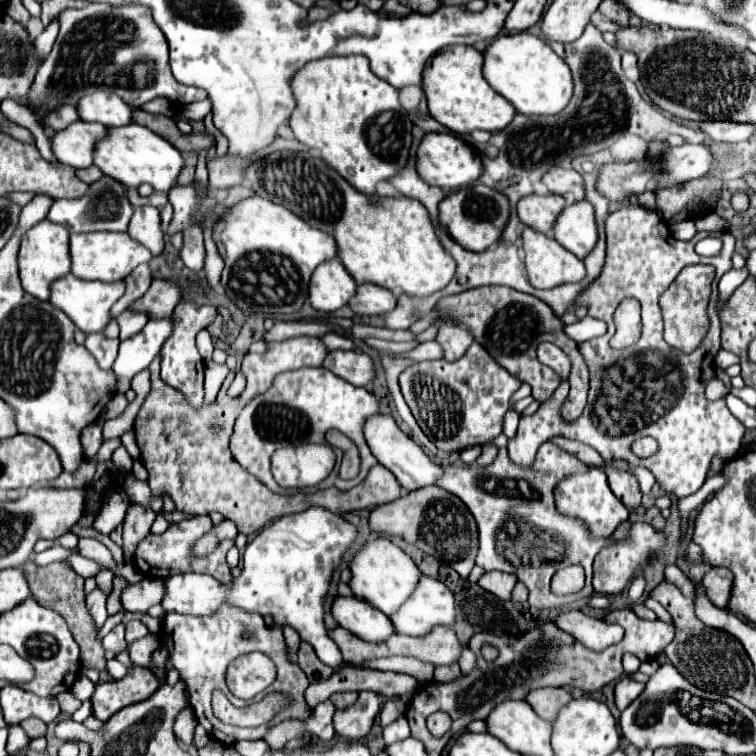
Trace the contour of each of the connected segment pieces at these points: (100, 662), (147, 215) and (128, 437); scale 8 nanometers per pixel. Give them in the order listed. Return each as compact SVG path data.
M28 561L24 565L24 573L26 573L26 579L28 579L28 585L30 585L30 591L34 595L34 599L42 605L42 607L48 607L48 609L54 609L56 613L60 613L76 643L80 645L80 659L82 659L82 665L88 667L88 669L96 669L96 671L106 671L106 657L104 657L104 647L102 647L102 639L98 637L100 631L86 607L86 593L84 593L84 577L80 577L78 573L74 573L66 563L50 563L46 567L38 567L34 565L32 561Z
M152 205L134 207L134 215L130 219L128 233L132 239L142 243L152 251L152 255L158 255L164 249L164 233L160 229L160 213Z
M130 429L128 433L122 435L122 445L126 447L126 451L130 453L132 459L138 459L138 445L136 445L136 439L134 439L134 431Z

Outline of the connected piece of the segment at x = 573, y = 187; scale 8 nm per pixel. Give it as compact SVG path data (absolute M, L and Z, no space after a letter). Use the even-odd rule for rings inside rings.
M552 167L544 177L542 177L544 185L550 189L550 193L554 195L566 195L572 193L576 197L576 201L584 199L584 179L580 173L576 173L574 169L562 169L562 167Z

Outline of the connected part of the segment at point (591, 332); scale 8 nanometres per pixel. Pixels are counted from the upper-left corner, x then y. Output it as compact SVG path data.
M586 315L584 319L580 319L578 323L574 325L566 325L566 335L570 335L576 343L582 343L582 341L590 341L594 337L602 337L607 331L606 323Z

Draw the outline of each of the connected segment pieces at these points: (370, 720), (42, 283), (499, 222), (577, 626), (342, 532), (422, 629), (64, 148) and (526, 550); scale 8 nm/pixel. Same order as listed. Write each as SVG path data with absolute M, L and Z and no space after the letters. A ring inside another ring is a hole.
M360 691L358 701L354 705L342 711L338 709L334 713L334 731L348 741L358 741L370 733L378 713L380 713L378 695L372 691Z
M48 219L34 225L22 237L22 245L20 245L20 253L18 253L20 281L22 281L24 291L28 291L30 295L34 295L40 301L50 301L50 285L56 279L70 273L70 267L72 267L70 261L72 259L70 259L68 237L70 237L70 233L66 231L66 227L58 227L56 223L50 223Z
M472 185L466 189L456 191L452 197L446 197L440 203L440 223L446 227L450 237L460 243L468 251L486 251L500 243L502 231L510 219L510 201L504 193L486 187L486 185Z
M572 609L556 619L556 625L572 635L578 643L592 651L604 651L610 645L616 645L624 637L624 629L602 619L592 619L578 609Z
M310 507L302 513L284 515L266 525L252 543L246 545L242 573L232 583L220 583L210 575L178 573L166 577L166 599L162 599L164 613L214 615L222 605L238 607L262 617L272 615L278 625L292 625L298 629L302 641L308 641L322 663L340 667L342 655L338 645L328 637L324 624L324 601L328 597L334 571L350 561L352 543L358 529L340 515L324 507Z
M422 575L414 595L400 607L398 615L390 619L396 633L424 637L434 627L454 627L456 607L452 591L438 579Z
M78 121L66 127L66 131L58 131L52 139L54 155L60 163L70 165L74 169L88 169L94 165L94 151L98 141L108 135L108 127L102 123L86 123Z
M546 441L538 449L532 471L514 467L506 455L506 449L500 449L498 457L488 467L476 467L476 465L454 467L450 463L444 463L442 467L446 475L436 485L460 497L476 519L478 539L480 539L476 565L484 567L486 571L500 569L516 573L518 581L522 581L530 589L530 599L528 599L530 607L538 611L562 609L580 599L584 601L592 597L594 593L592 561L604 547L606 539L602 541L586 539L586 535L582 535L582 527L574 527L574 523L562 519L562 515L556 511L554 505L554 487L558 485L558 481L578 471L586 471L588 467L584 463L580 463L576 457L572 457L552 441ZM572 563L578 563L586 569L584 591L574 593L570 597L552 595L550 579L554 571Z

